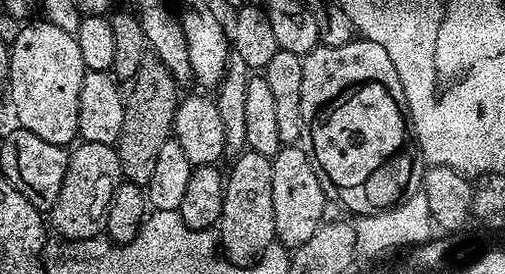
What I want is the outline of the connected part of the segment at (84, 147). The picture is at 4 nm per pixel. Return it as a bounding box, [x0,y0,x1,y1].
[50,141,121,241]

